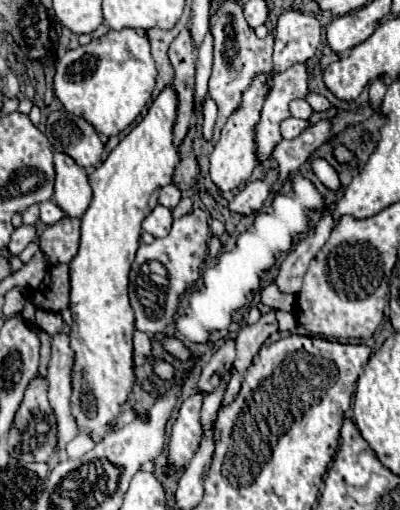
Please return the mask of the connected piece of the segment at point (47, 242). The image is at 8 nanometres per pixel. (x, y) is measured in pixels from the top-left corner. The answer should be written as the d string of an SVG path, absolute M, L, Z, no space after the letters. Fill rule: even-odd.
M63 218L57 224L51 224L39 236L39 248L49 260L49 264L65 262L69 264L77 256L79 248L79 218Z

